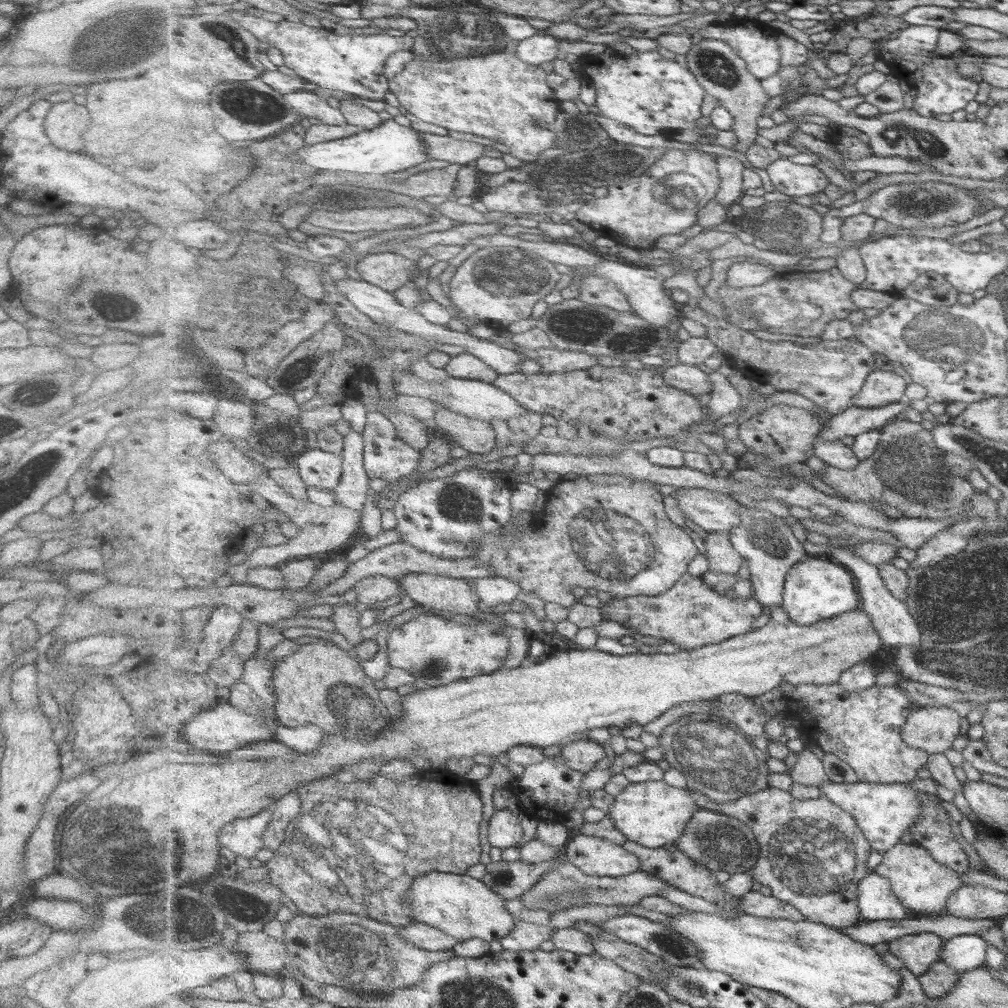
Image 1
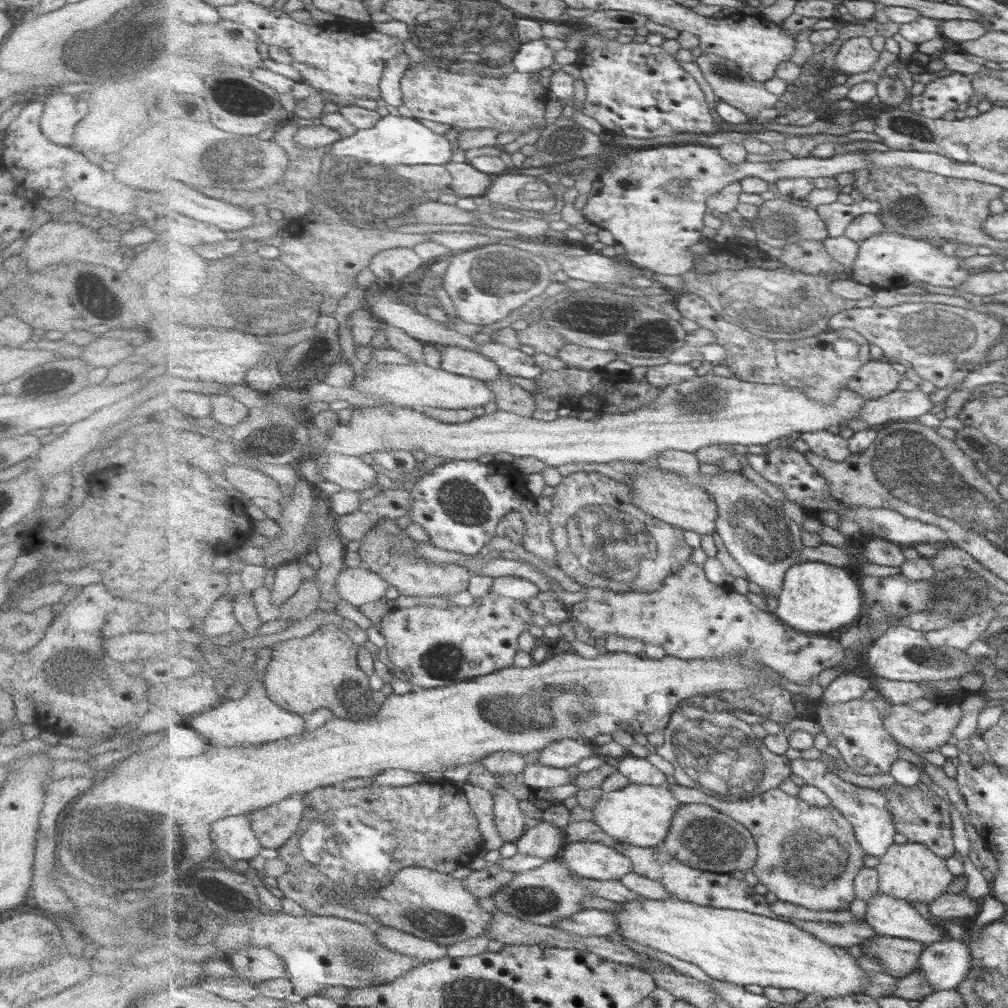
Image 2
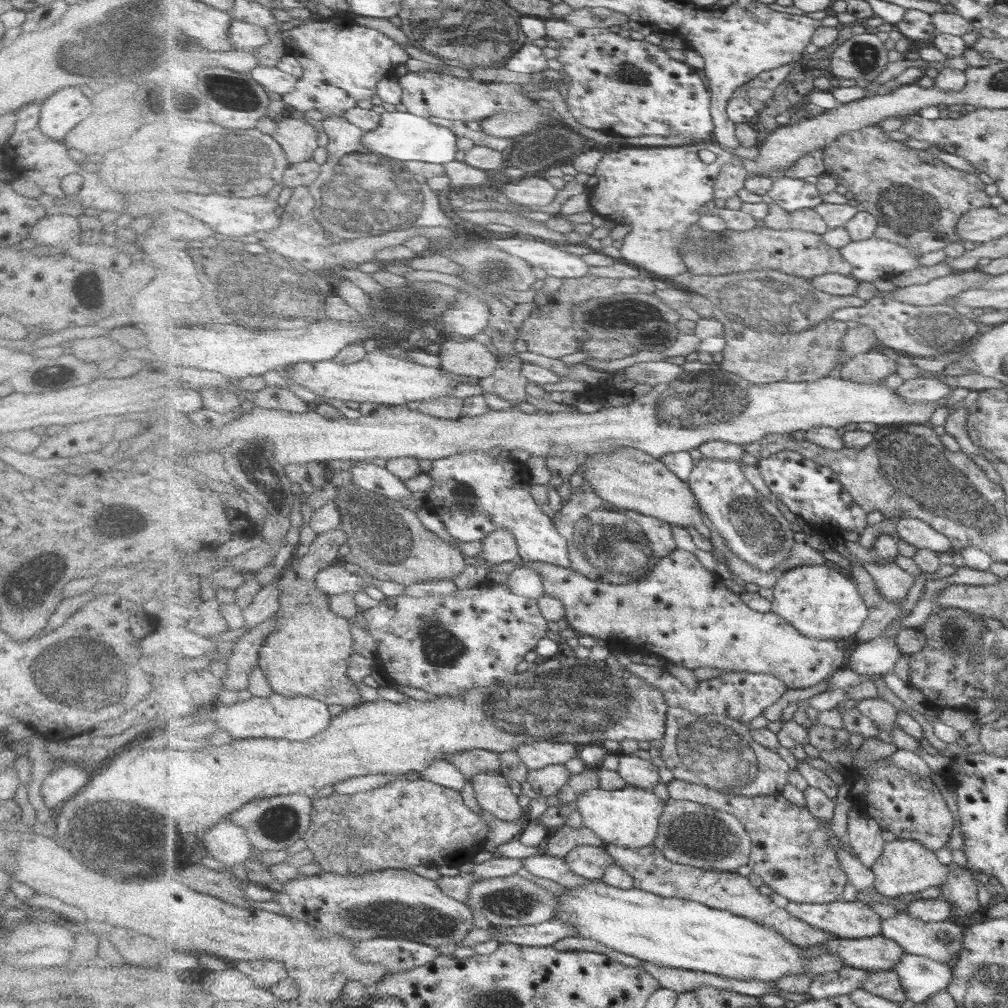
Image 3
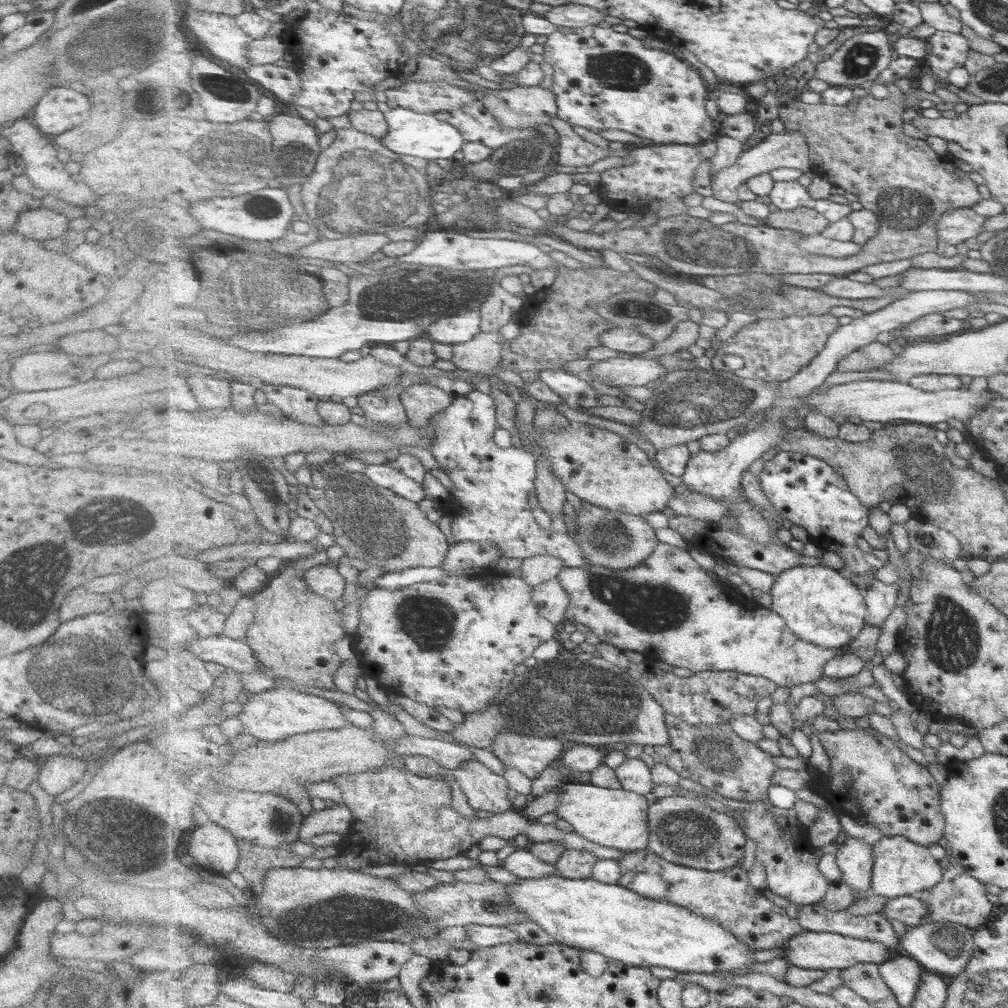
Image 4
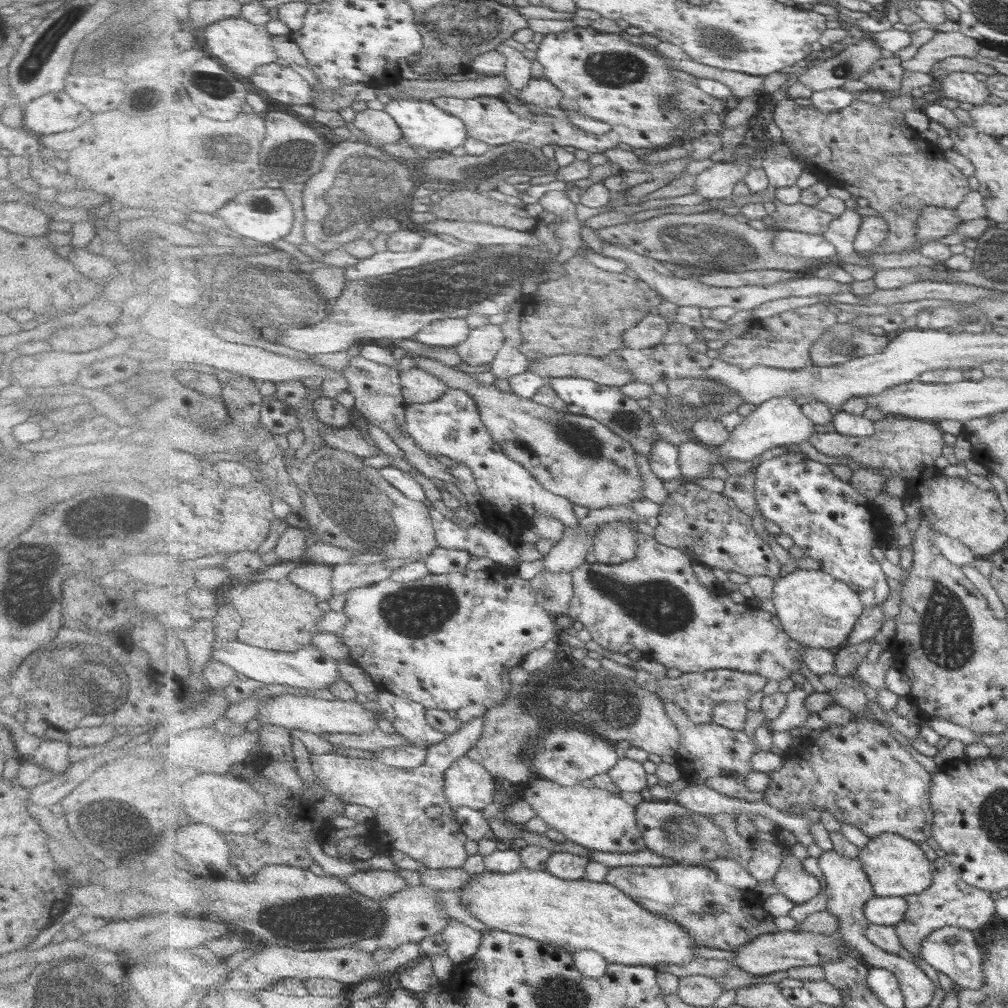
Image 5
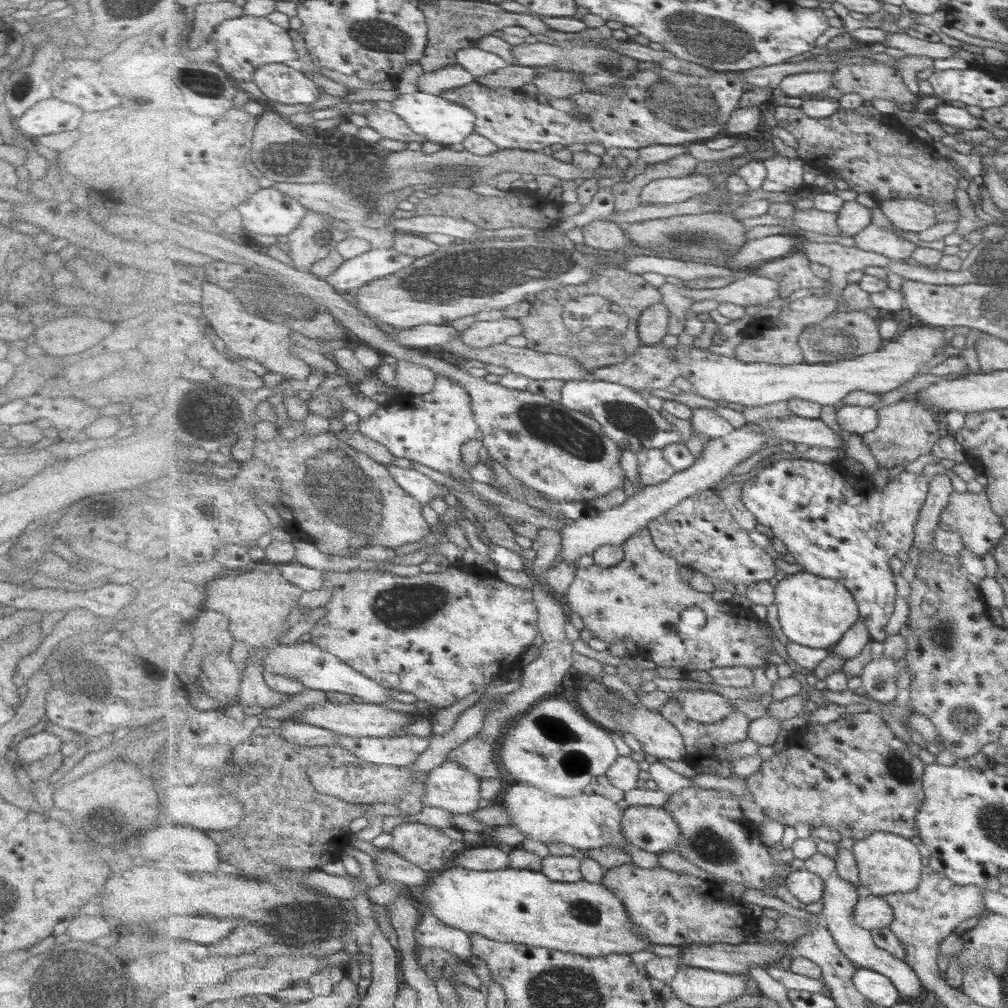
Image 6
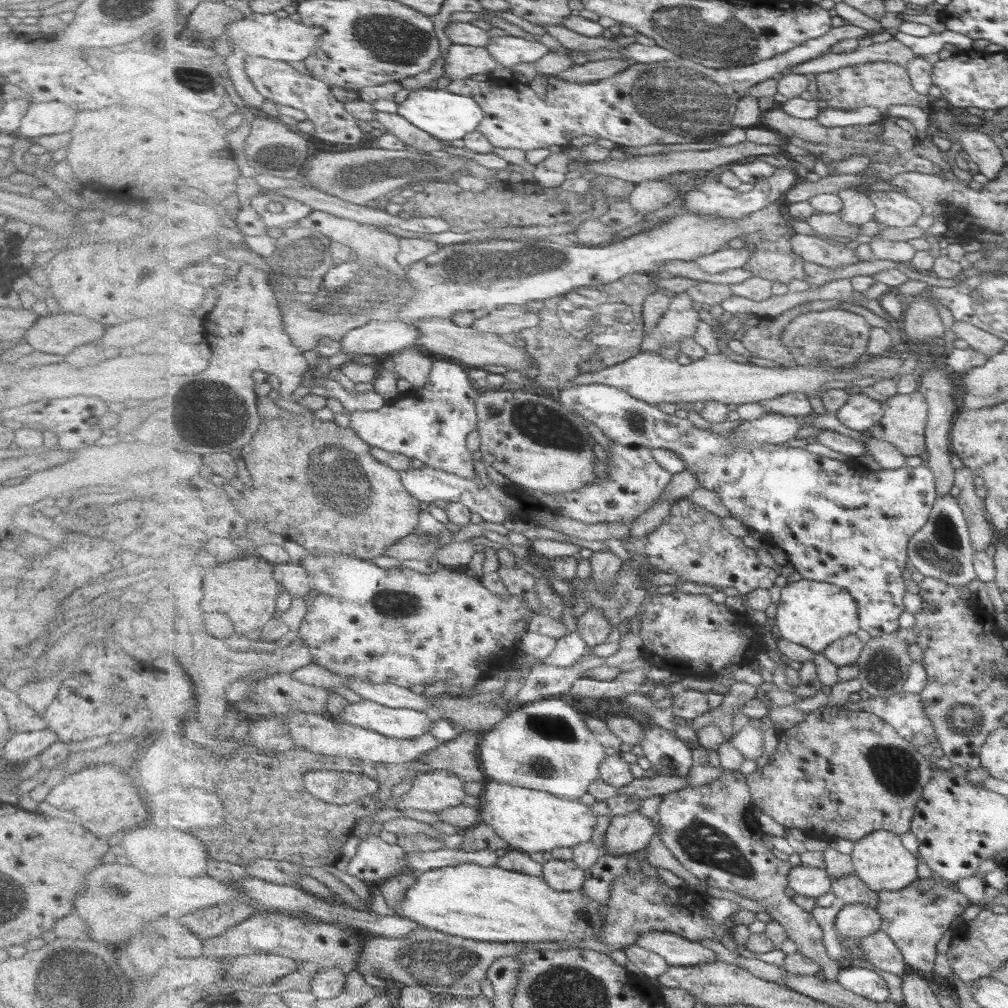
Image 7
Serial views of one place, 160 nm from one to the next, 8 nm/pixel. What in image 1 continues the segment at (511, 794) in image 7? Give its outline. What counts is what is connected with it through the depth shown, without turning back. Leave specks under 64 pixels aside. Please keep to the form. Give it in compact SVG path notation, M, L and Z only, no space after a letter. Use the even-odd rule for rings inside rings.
M662 780L633 783L616 797L609 816L629 840L659 849L676 845L689 822L693 820L694 813L700 810L702 808L695 801L692 790L688 787L683 789L670 786Z

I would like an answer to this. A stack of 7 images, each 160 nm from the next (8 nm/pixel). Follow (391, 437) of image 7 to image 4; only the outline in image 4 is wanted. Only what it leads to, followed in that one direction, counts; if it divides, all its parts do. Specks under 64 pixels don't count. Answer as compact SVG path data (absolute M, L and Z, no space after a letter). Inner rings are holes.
M473 390L470 394L456 396L454 402L442 412L435 414L430 421L435 424L436 438L432 452L440 466L446 470L455 486L450 491L449 506L446 508L454 515L452 532L458 541L493 542L501 548L503 556L526 560L538 555L551 554L563 558L570 567L588 567L583 546L567 534L558 531L544 530L537 521L533 507L530 506L532 492L537 492L538 460L532 451L515 448L501 448L494 436L498 430L498 408L491 394Z

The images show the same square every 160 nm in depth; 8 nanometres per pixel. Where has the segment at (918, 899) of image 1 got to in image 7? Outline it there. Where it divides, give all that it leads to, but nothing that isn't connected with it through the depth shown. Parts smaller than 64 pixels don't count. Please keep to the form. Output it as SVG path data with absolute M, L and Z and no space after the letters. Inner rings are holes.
M877 830L868 837L855 843L852 853L857 875L869 884L876 892L881 890L899 891L913 885L920 879L918 876L918 853L912 853L904 844L899 834L889 830Z

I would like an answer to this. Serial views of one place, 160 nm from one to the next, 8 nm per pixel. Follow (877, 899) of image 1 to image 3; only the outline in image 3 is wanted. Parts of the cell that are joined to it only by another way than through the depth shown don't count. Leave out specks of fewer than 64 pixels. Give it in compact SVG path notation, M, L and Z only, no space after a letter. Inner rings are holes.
M898 912L890 919L884 920L883 935L900 942L909 954L926 956L944 964L955 964L964 952L967 931L962 926L950 922L950 920L926 922L914 918L908 912Z

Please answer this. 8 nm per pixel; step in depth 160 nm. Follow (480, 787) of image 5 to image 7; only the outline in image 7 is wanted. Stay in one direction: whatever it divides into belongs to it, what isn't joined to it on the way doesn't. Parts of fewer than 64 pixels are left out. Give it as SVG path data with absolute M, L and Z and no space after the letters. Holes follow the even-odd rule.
M438 770L427 773L416 782L410 794L403 796L397 804L400 810L414 808L426 812L438 812L462 805L466 794L466 780L452 770Z

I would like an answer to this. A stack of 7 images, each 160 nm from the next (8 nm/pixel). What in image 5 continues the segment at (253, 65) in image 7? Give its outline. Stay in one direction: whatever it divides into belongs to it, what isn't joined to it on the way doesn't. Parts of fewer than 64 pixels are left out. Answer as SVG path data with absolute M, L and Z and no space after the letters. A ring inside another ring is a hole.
M277 63L259 66L249 82L256 90L270 94L270 100L291 107L295 104L314 105L319 98L316 88L302 74L294 68Z

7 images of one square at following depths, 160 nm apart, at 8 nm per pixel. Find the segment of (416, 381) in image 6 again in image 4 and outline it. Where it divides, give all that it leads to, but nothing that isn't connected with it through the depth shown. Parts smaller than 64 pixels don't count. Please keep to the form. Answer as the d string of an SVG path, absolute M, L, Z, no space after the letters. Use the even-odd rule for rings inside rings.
M422 381L408 387L403 392L402 400L411 422L415 426L425 428L430 423L430 418L445 411L454 402L455 397L438 385Z

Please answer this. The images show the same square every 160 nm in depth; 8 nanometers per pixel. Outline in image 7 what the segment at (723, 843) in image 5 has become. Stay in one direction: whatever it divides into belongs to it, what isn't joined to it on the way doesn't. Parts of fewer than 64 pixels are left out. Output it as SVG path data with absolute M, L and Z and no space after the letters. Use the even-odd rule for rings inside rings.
M634 812L626 816L616 816L613 818L607 833L605 834L605 846L616 859L623 859L625 855L635 855L642 852L650 846L650 842L654 840L654 834L661 834L658 832L654 820L642 815L641 813Z

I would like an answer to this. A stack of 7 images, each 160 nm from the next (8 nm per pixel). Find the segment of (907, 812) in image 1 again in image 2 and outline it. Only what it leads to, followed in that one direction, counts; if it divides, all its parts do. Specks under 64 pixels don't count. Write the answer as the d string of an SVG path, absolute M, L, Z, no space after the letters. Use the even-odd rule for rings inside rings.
M798 759L792 761L792 766L793 774L804 778L808 785L821 788L833 800L833 805L838 807L850 822L853 822L858 840L865 847L867 854L881 858L889 853L890 847L896 844L894 838L899 832L894 822L893 811L889 810L889 798L886 798L884 790L860 787L847 782L837 773L832 772L824 760Z

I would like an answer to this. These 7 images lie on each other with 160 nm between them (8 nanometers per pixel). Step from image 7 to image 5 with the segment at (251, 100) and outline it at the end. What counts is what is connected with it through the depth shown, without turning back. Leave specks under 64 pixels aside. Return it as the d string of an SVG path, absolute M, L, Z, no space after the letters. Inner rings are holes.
M243 16L211 24L203 31L201 39L206 49L210 49L215 56L224 60L224 66L248 82L259 66L271 65L281 59L276 52L274 34L268 32L266 25L251 23Z

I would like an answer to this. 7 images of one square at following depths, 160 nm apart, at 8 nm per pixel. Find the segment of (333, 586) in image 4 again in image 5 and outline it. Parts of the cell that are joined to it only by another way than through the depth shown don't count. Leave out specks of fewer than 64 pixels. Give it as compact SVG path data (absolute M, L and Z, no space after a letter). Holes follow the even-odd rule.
M298 565L288 574L288 579L297 583L304 590L317 595L322 601L334 596L333 578L335 567L332 565Z

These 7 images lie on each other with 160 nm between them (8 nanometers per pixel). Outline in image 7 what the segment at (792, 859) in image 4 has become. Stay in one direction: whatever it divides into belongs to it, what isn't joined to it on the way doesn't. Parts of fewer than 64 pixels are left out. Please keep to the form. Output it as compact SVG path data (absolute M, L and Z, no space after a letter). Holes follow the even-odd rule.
M801 864L791 870L789 879L796 892L810 898L820 898L833 892L834 881L827 869Z

